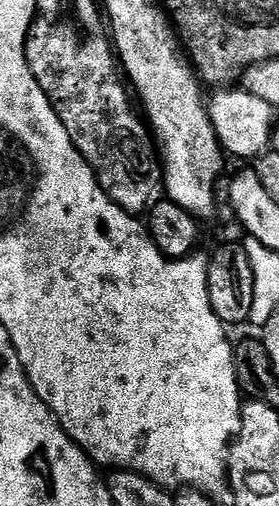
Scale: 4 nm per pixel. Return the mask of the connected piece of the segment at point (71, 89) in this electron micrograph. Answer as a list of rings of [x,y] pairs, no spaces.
[[[35,20],[30,26],[30,35],[26,38],[26,59],[32,68],[32,76],[36,76],[36,84],[40,84],[40,88],[44,88],[44,96],[48,96],[48,100],[52,104],[56,116],[60,116],[72,144],[78,149],[80,156],[84,156],[86,163],[93,168],[98,183],[104,188],[106,195],[121,210],[125,210],[127,215],[141,215],[151,205],[152,199],[155,197],[155,195],[153,196],[154,189],[157,186],[159,189],[160,166],[156,161],[156,154],[152,149],[152,142],[143,121],[141,124],[137,116],[134,115],[135,103],[132,101],[127,85],[116,65],[115,51],[112,49],[111,43],[107,39],[105,42],[98,34],[81,42],[72,31],[65,30],[64,27],[57,26],[54,22],[56,21]]]

